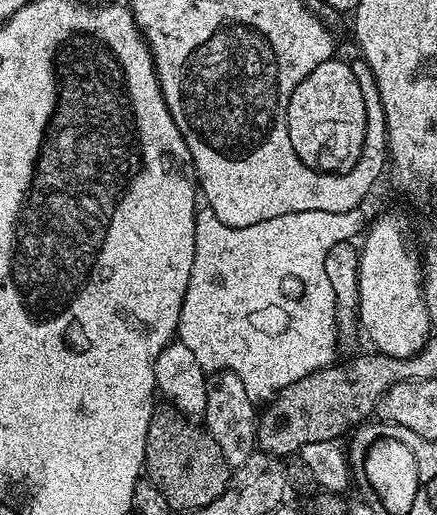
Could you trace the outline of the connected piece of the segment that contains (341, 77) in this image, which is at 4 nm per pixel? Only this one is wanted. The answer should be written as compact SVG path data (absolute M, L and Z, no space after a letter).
M340 58L320 63L292 92L288 102L291 146L305 165L318 172L350 172L364 157L367 102L354 70Z

